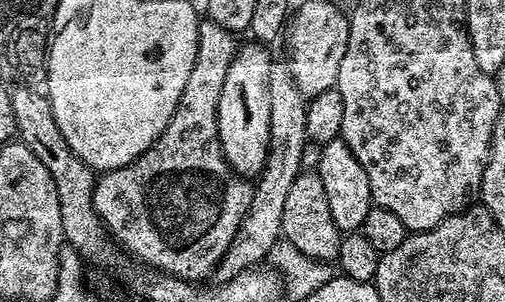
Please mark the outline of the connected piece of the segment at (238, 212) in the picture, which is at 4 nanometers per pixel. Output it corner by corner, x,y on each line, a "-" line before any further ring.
199,20
196,63
192,63
188,83
184,83
180,103
176,103
176,111
168,127
164,127
152,147
132,163
103,172
94,182
94,206
109,236
117,244
119,241
132,256
139,257
134,259
143,266
195,283
204,279
201,277
209,278
213,274
224,251
228,251
236,235
236,227
240,227
240,219
244,219
254,194
254,185
235,173
226,162
218,134
218,104
224,75
228,75
228,67
240,48
239,42
234,41
237,41
235,34
220,23

